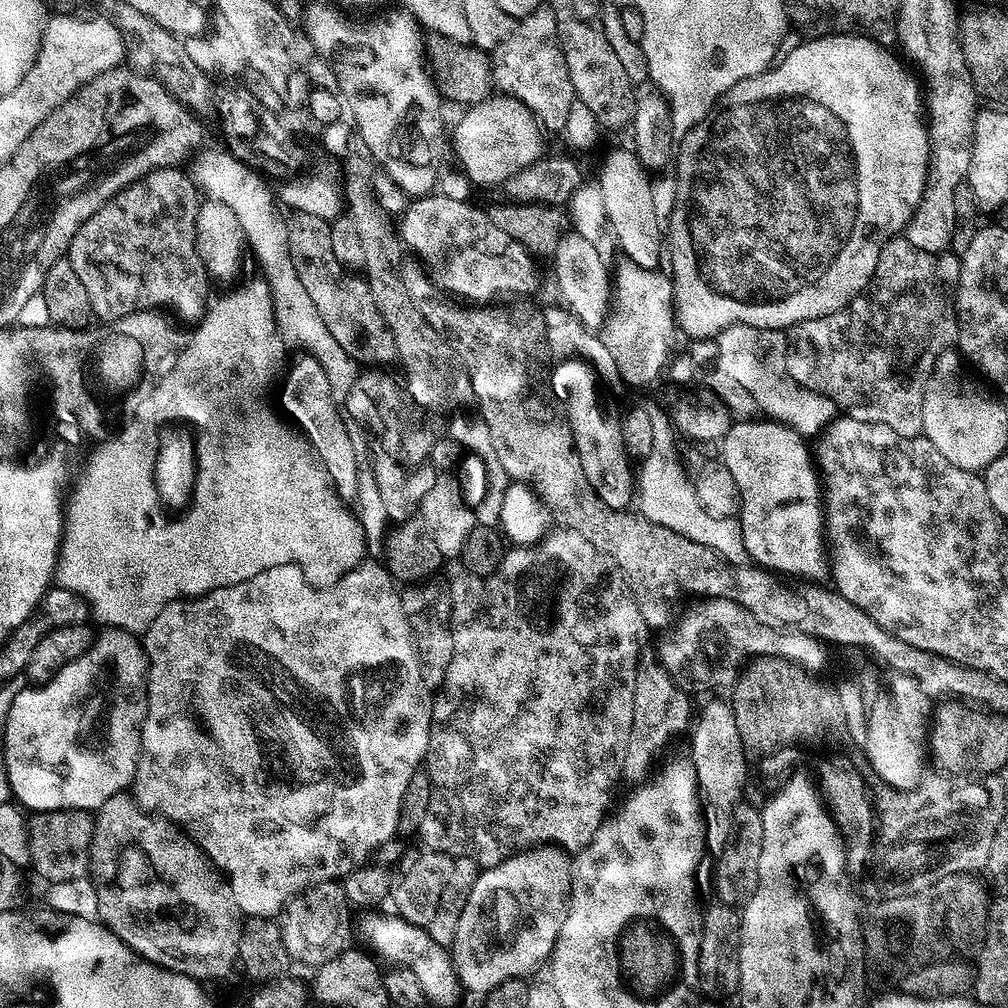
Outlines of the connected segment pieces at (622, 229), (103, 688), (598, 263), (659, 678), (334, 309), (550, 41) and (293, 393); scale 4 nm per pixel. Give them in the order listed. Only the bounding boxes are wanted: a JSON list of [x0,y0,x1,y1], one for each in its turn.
[[598,148,664,269],[2,626,148,812],[554,230,610,329],[626,651,688,764],[288,211,395,366],[490,6,576,133],[278,358,355,498]]

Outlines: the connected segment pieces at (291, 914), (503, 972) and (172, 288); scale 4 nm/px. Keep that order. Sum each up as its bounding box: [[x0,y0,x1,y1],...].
[[280,883,354,966],[450,846,572,994],[66,167,210,322]]

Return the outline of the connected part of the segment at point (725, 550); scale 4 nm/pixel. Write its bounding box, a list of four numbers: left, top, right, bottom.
[638,402,748,565]

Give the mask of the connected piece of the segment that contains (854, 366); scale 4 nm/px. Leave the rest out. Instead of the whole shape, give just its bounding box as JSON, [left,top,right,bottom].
[786,238,960,436]

